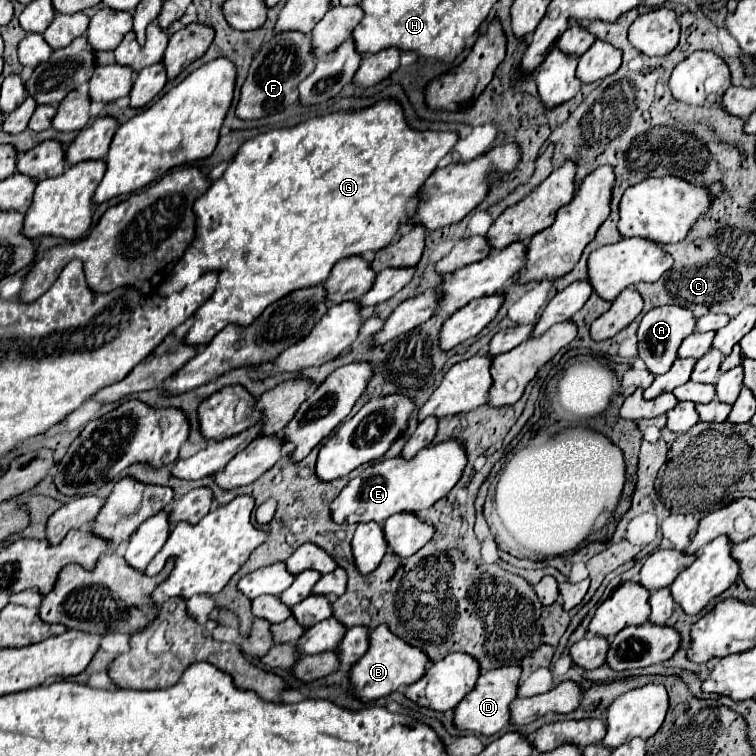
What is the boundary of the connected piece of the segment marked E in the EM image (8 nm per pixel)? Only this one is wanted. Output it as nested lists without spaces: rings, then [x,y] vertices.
[[[448,440],[426,446],[410,460],[396,456],[390,460],[370,464],[356,478],[352,478],[348,486],[332,502],[332,518],[336,522],[350,522],[350,524],[368,520],[382,524],[392,514],[404,510],[420,512],[424,508],[430,508],[436,500],[444,498],[456,486],[456,482],[462,478],[466,462],[468,460],[464,444]]]

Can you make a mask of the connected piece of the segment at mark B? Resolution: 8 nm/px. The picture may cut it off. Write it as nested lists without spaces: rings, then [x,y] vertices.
[[[378,626],[376,630],[370,632],[368,652],[350,670],[350,682],[354,686],[354,694],[362,702],[384,698],[394,690],[410,686],[412,682],[420,680],[426,674],[428,662],[430,662],[428,654],[424,654],[422,650],[416,650],[416,646],[408,646],[408,642],[392,634],[388,626]]]

